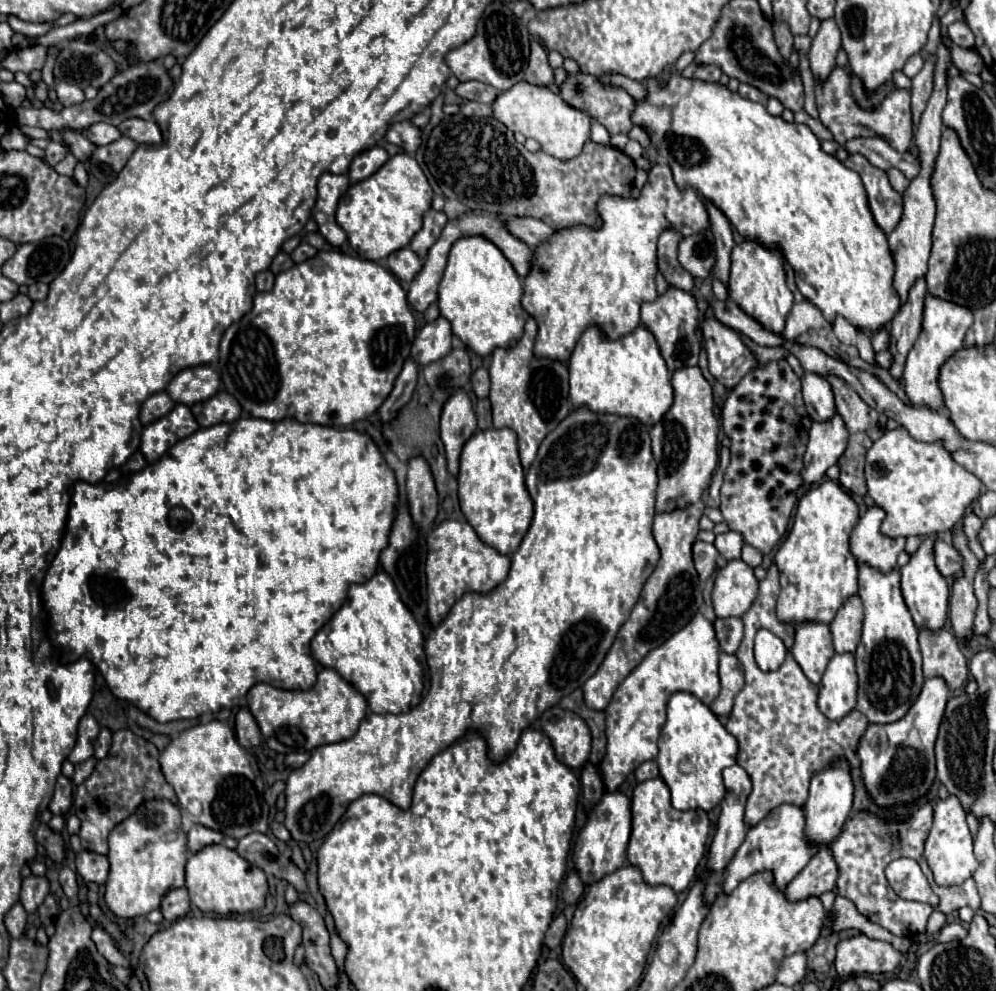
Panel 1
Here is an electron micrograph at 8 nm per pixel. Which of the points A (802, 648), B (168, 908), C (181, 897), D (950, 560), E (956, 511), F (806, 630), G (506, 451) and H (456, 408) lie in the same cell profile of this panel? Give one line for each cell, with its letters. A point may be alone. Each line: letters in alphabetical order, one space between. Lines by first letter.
A F
B C
D
E
G
H

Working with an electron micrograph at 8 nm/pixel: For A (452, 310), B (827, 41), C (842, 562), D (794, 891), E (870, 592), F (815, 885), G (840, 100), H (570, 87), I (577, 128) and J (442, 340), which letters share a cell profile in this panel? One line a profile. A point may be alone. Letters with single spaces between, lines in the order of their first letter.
A
B
C
D F
E
G
H
I
J

